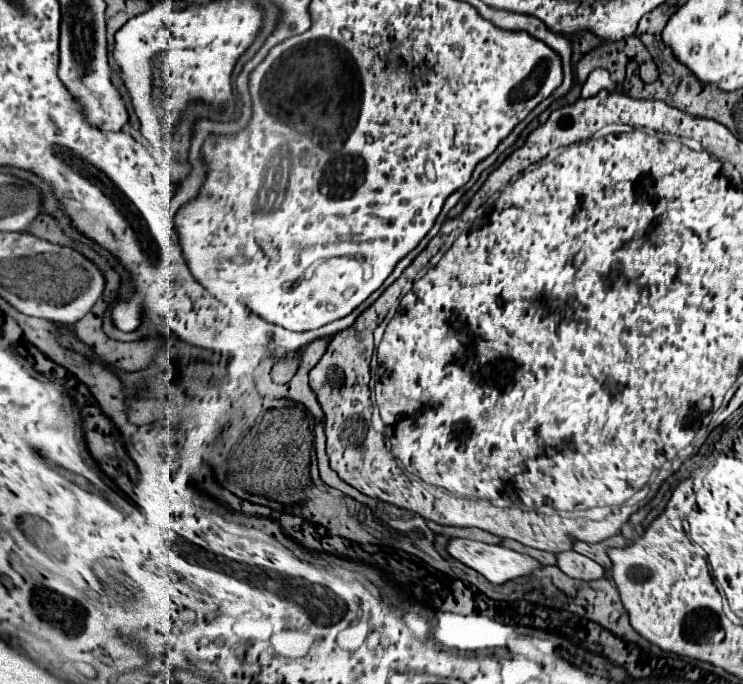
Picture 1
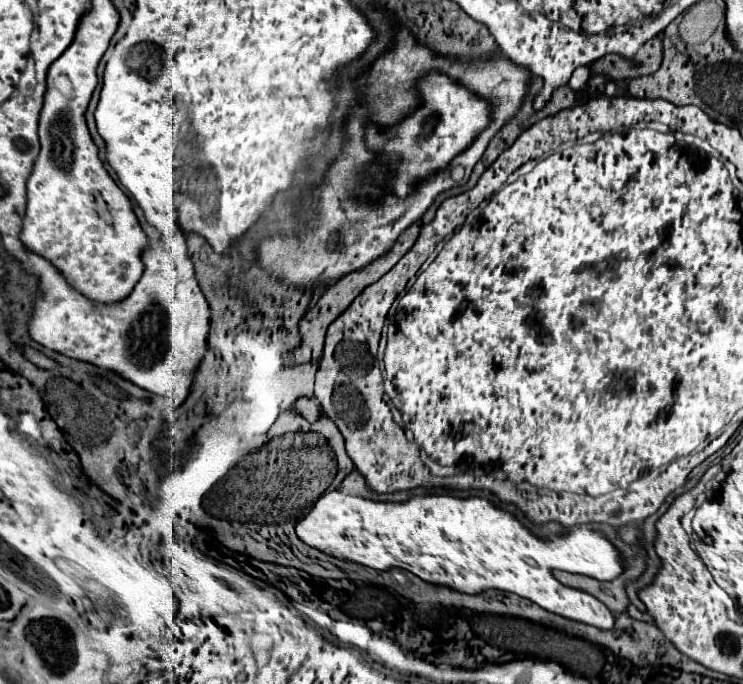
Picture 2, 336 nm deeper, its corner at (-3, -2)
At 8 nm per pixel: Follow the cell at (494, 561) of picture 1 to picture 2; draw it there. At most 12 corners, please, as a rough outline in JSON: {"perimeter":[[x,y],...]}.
{"perimeter":[[330,491],[310,547],[464,593],[510,591],[598,629],[614,613],[552,569],[612,581],[574,527],[540,541],[480,497]]}

